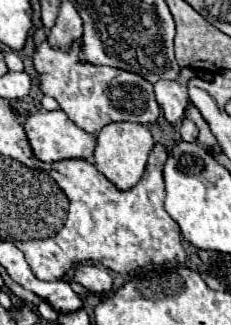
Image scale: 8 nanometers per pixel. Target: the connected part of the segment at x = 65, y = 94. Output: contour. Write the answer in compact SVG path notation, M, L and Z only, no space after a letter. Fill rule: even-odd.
M45 39L37 47L33 63L37 71L39 89L45 95L55 97L59 101L59 107L69 115L69 119L91 135L99 133L107 123L113 121L135 121L145 125L157 123L161 107L155 101L153 85L131 71L83 63L79 59L81 43L83 41L79 39L69 47L69 51L59 51L59 47L51 47Z

